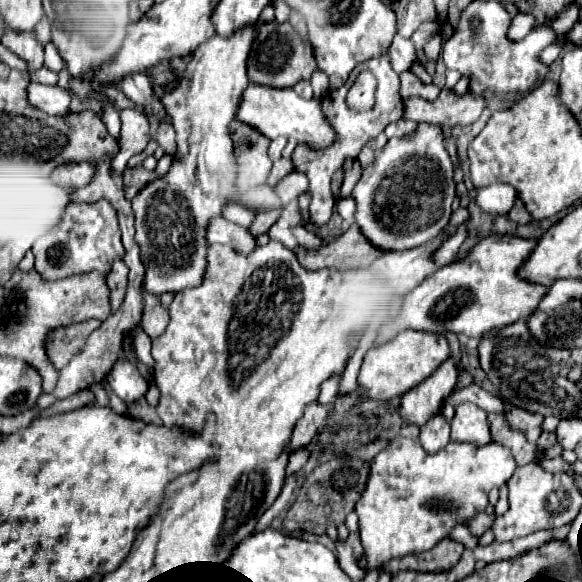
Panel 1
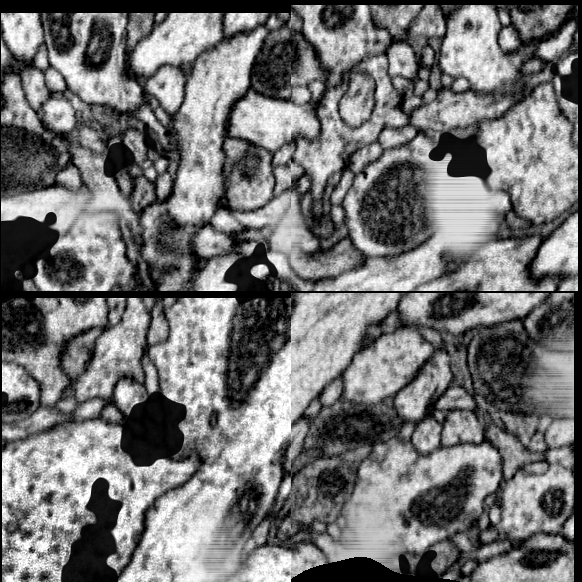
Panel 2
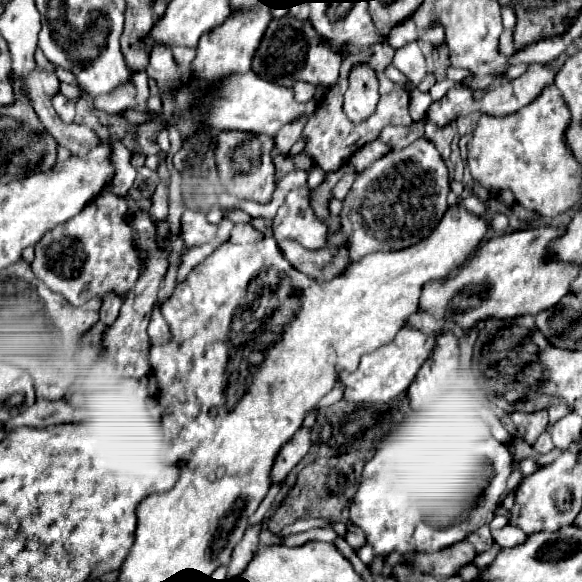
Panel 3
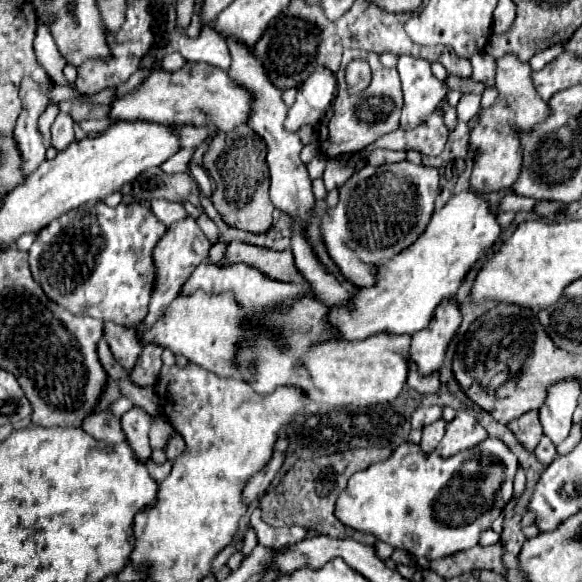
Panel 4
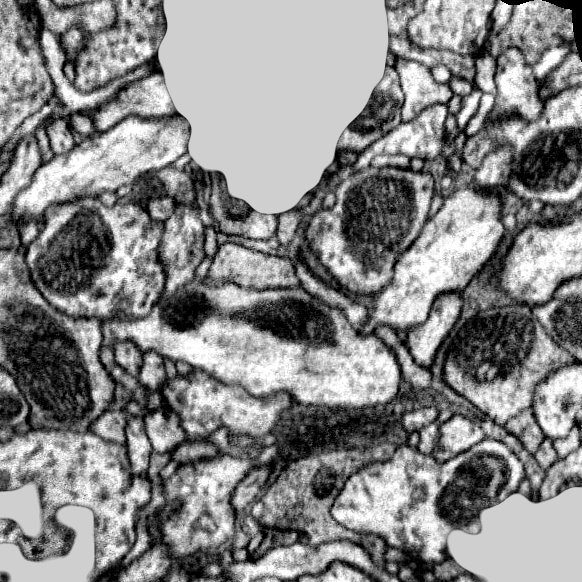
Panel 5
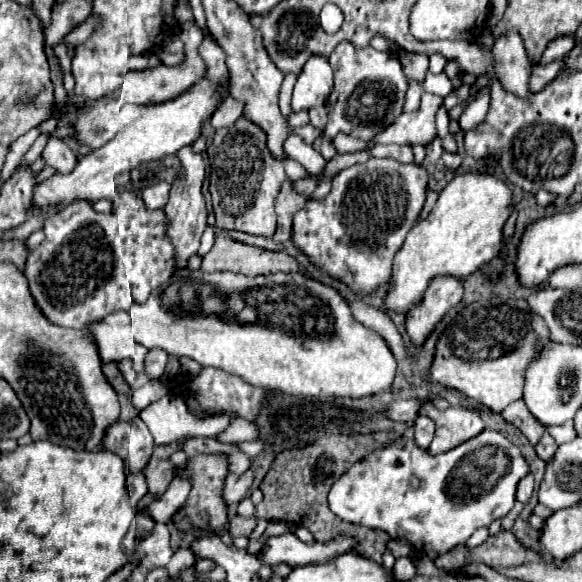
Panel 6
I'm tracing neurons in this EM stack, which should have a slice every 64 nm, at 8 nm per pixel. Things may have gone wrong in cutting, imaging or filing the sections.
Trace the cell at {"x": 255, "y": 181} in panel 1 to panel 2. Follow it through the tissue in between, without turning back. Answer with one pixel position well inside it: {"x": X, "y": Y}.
{"x": 250, "y": 181}

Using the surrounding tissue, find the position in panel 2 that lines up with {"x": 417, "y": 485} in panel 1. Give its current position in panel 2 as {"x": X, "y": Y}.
{"x": 408, "y": 487}

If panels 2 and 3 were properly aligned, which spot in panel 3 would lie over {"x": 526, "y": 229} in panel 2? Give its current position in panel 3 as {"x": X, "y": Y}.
{"x": 530, "y": 224}

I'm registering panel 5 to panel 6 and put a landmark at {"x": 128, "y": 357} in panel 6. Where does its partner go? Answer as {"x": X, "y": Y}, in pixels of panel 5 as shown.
{"x": 127, "y": 346}

